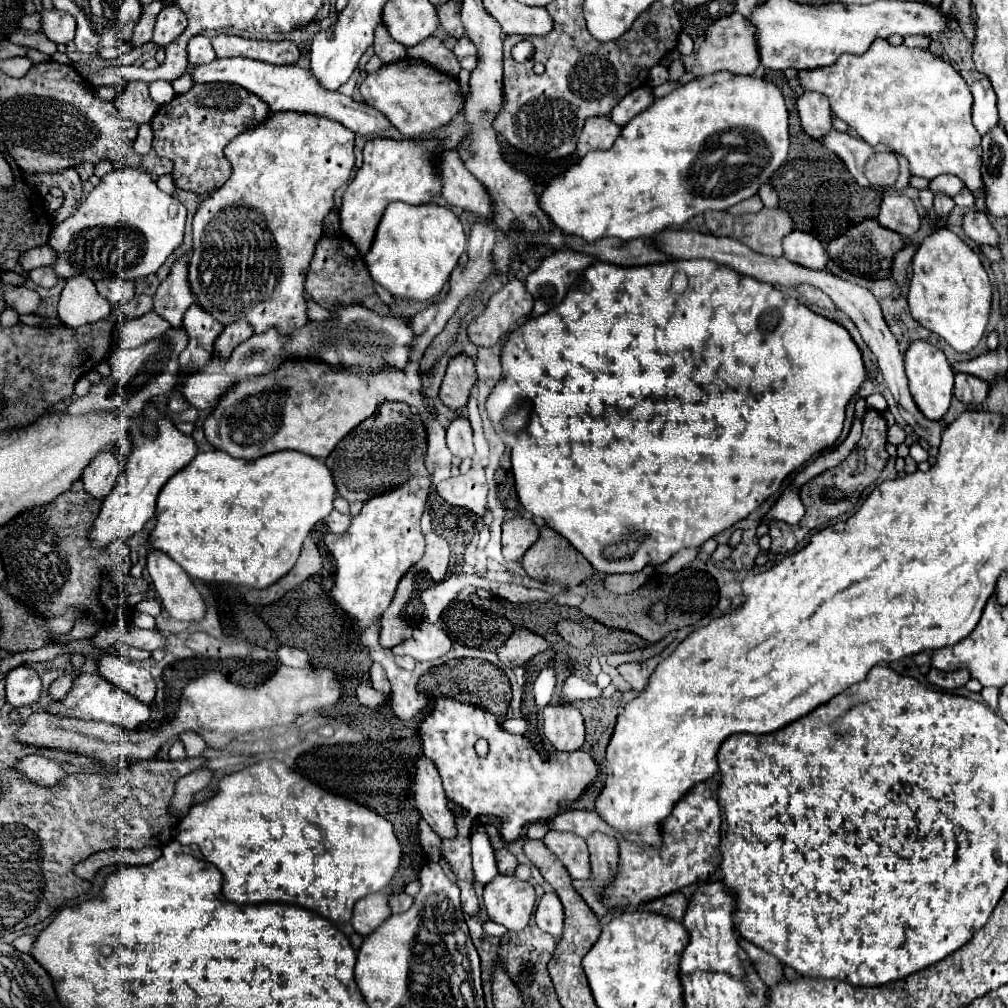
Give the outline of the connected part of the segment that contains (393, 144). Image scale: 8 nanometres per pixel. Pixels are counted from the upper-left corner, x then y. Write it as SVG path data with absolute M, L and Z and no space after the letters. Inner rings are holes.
M378 138L378 140L366 142L364 164L358 170L356 178L346 188L342 196L342 206L340 206L342 234L362 254L370 250L378 222L384 214L384 208L390 202L402 200L406 204L426 204L432 200L432 196L440 194L440 180L430 162L430 158L438 154L438 150L440 150L440 144L436 140L420 142L420 140Z

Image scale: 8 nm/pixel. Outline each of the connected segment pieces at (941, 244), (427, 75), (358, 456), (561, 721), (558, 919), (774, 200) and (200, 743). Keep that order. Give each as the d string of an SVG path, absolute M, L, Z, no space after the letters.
M946 228L932 232L914 254L908 304L918 324L942 336L956 352L970 352L984 336L992 308L992 284L978 252Z
M410 58L384 64L378 72L370 72L360 86L360 94L364 102L380 110L404 138L420 138L422 134L448 126L466 100L454 76L442 76L442 72L434 72L430 64Z
M386 402L374 412L374 416L358 424L358 428L338 442L334 452L326 458L326 464L332 470L338 494L342 498L348 502L366 502L372 496L402 486L410 478L410 472L426 476L428 470L424 468L424 456L426 428L422 418L406 402Z
M554 704L544 708L544 736L556 750L574 752L584 744L584 722L572 704Z
M546 892L538 906L536 906L536 914L534 914L536 926L548 934L552 934L554 938L562 936L562 926L564 926L564 910L560 904L560 898L556 896L556 892Z
M769 183L762 184L758 194L765 207L774 208L777 206L779 202L778 195L775 189Z
M183 732L179 735L179 740L183 742L188 758L199 757L207 746L204 739L197 732Z

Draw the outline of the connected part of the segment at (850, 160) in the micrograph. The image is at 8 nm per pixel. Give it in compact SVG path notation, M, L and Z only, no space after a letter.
M834 128L820 142L844 160L846 168L850 170L850 174L856 178L856 182L860 186L868 186L868 180L864 176L864 164L866 164L868 156L878 154L880 150L886 150L880 144L878 146L868 146L864 140L858 140L856 136L852 136L848 132L838 132Z

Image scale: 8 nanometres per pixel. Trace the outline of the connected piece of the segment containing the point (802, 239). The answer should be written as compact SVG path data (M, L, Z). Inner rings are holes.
M794 230L784 238L784 256L796 264L814 270L824 270L830 262L824 244L818 238L800 230Z

